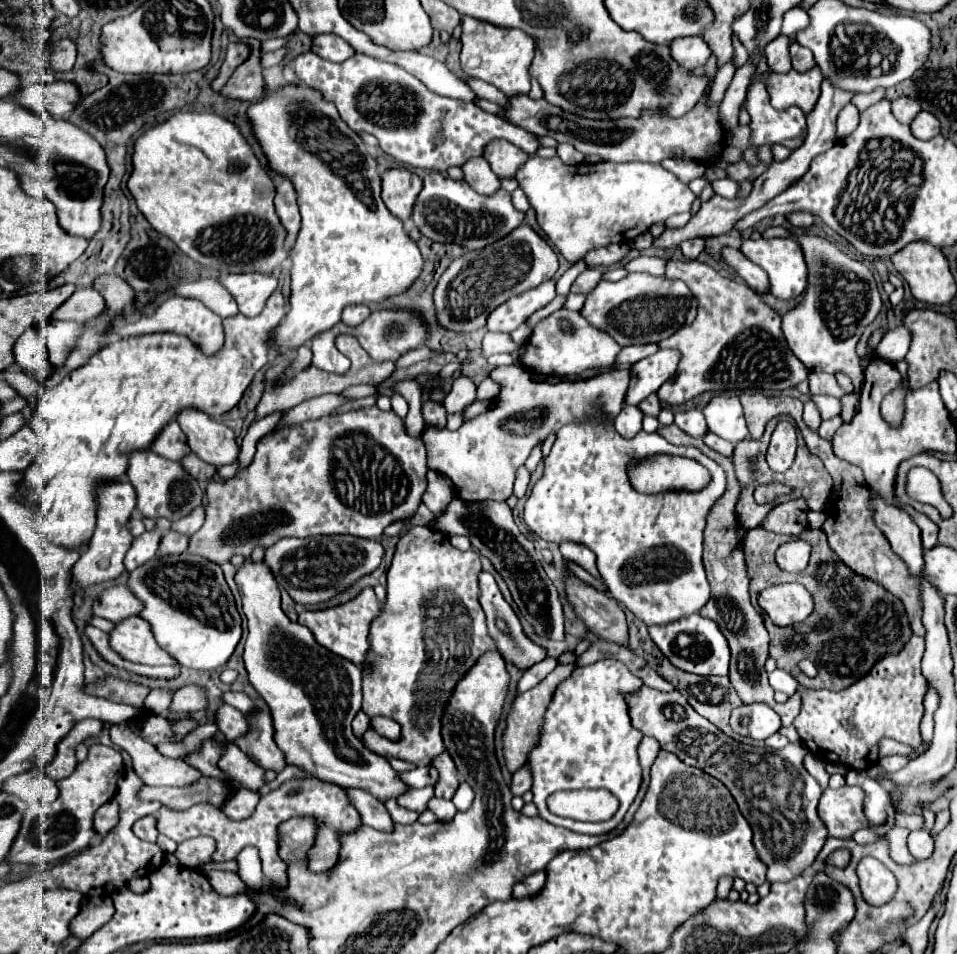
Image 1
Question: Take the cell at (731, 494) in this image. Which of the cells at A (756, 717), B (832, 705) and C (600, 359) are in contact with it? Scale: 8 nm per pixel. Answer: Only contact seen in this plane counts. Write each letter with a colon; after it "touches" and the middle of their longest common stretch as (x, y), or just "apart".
A: touches (761, 702)
B: touches (797, 715)
C: apart

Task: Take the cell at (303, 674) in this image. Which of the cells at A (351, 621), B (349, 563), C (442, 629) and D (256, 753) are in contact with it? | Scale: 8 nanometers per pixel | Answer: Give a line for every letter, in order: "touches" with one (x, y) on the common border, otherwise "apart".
A: touches (327, 648)
B: touches (272, 574)
C: touches (362, 687)
D: touches (273, 732)

